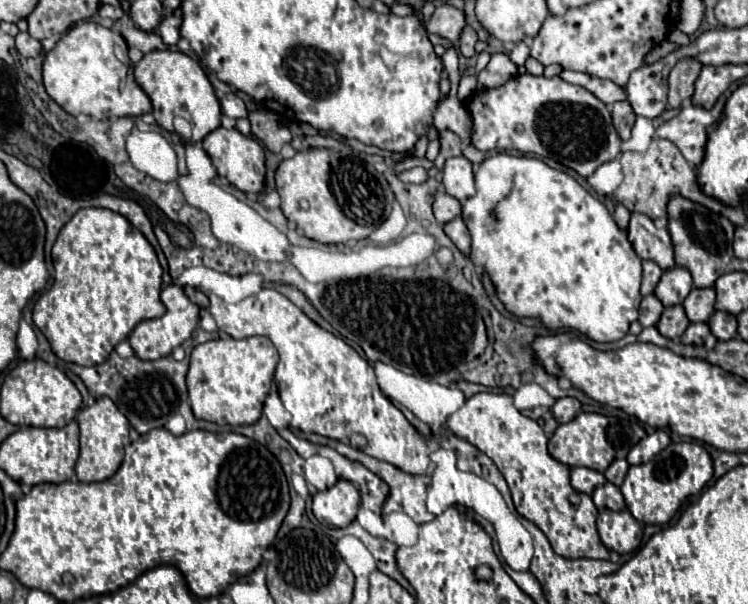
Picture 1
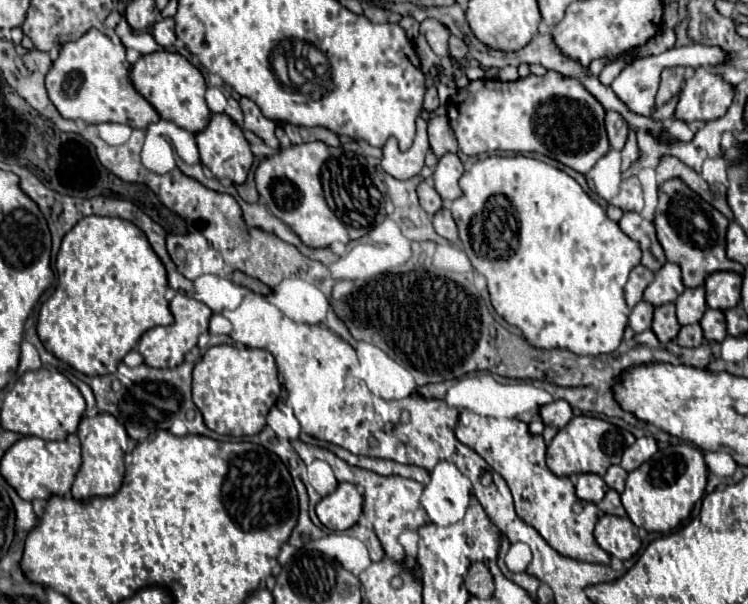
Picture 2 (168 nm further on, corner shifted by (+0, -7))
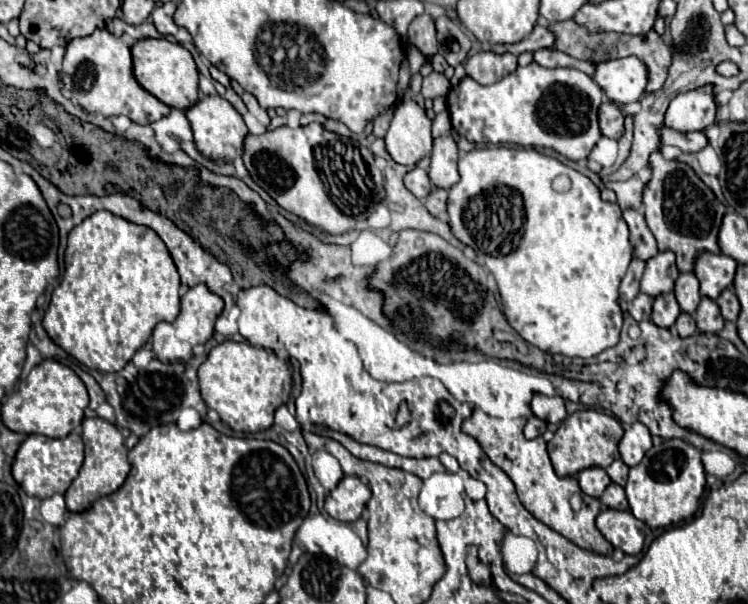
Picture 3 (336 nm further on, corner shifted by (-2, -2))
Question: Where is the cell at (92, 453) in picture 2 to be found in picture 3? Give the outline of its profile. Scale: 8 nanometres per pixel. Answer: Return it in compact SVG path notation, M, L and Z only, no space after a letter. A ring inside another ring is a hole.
M97 416L85 418L81 436L83 436L85 450L83 466L79 470L79 476L73 480L73 484L65 492L67 510L71 510L71 512L79 512L79 510L89 508L93 504L93 500L99 496L113 494L125 482L125 478L131 470L129 460L127 460L128 449L125 446L125 437L115 424L105 422L103 418L97 418Z

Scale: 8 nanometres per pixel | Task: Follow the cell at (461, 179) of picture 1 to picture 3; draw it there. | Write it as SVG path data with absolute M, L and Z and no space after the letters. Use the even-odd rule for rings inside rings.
M443 136L433 140L433 154L431 154L431 168L429 168L429 178L437 188L449 190L453 184L459 182L459 172L457 172L457 144L451 136Z

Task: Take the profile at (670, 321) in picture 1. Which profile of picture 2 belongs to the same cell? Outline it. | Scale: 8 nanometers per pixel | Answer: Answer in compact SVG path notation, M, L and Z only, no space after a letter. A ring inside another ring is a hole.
M667 303L667 305L659 305L655 307L655 317L653 317L653 333L657 335L657 339L661 343L673 341L679 333L679 321L675 315L675 305Z

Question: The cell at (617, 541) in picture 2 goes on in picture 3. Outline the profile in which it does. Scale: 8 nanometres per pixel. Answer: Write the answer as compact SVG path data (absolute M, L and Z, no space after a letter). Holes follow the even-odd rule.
M605 508L597 516L597 528L607 542L623 550L625 554L639 554L643 548L645 536L641 524L629 510L621 512L621 510Z

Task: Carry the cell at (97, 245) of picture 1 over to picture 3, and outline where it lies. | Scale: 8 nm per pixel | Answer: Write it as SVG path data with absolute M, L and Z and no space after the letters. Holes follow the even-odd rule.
M97 212L91 214L89 218L85 218L85 222L81 222L79 226L75 226L69 232L69 244L65 250L65 274L63 280L59 284L59 288L55 288L53 296L51 296L51 304L43 316L43 328L47 330L47 334L51 336L51 340L61 346L67 354L75 356L81 364L85 364L91 370L101 370L101 372L119 372L131 358L133 354L149 340L151 330L155 328L157 322L161 320L175 320L179 314L179 274L177 268L169 256L169 252L165 250L165 244L161 242L161 238L157 238L157 234L153 234L153 230L149 230L147 226L139 226L133 222L125 222L125 218L117 218L117 214L109 214L109 212Z

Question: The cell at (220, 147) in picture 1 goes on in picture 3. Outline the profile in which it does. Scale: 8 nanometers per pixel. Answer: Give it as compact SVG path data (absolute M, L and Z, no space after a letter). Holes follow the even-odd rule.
M205 96L195 106L191 106L187 110L187 118L193 128L195 146L197 146L197 150L203 152L205 158L215 160L217 164L225 164L225 162L243 154L245 138L247 138L249 130L243 122L241 114L227 100L223 100L219 96Z

